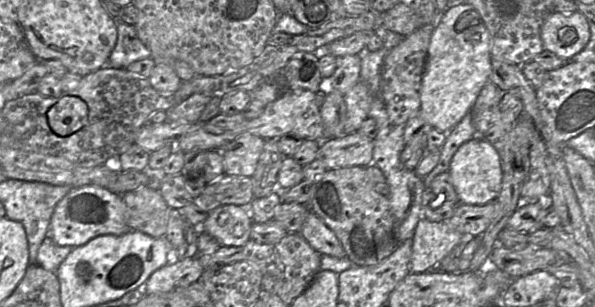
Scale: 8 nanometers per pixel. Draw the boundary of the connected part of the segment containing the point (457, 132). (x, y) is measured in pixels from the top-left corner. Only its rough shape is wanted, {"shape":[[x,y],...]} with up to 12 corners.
{"shape":[[468,113],[446,134],[436,167],[423,178],[432,180],[448,172],[458,148],[476,136]]}

